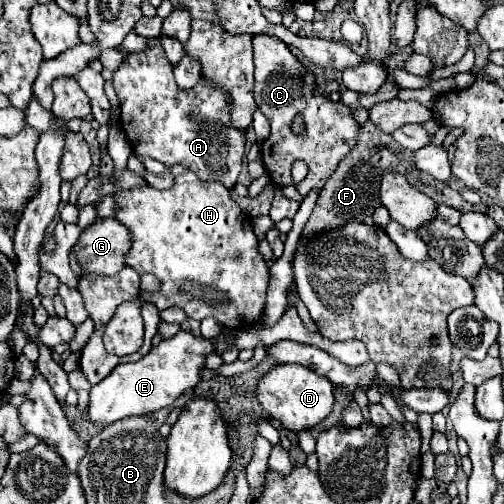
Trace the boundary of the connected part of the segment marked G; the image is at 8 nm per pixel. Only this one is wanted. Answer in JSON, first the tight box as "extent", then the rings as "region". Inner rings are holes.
{"extent":[73,219,131,275],"region":[[[117,219],[89,225],[73,247],[83,273],[117,275],[125,267],[125,255],[131,249],[129,233]]]}

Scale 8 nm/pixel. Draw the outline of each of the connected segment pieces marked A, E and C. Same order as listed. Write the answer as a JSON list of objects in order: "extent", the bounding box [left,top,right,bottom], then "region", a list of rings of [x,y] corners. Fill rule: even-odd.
[{"extent":[113,39,247,189],"region":[[[151,39],[151,47],[147,51],[129,53],[127,61],[121,63],[117,71],[113,71],[113,87],[121,101],[121,129],[125,131],[133,155],[137,157],[151,157],[155,161],[161,161],[163,165],[171,167],[175,163],[185,165],[189,171],[193,171],[203,181],[219,181],[227,189],[231,189],[237,183],[237,177],[241,173],[241,163],[245,157],[245,141],[247,133],[243,129],[233,127],[231,123],[231,97],[229,93],[215,85],[211,79],[201,77],[199,83],[191,89],[179,89],[173,77],[173,65],[165,57],[165,51],[159,45],[159,39]]]},{"extent":[89,331,213,425],"region":[[[181,331],[171,339],[161,341],[153,347],[141,361],[117,365],[101,385],[91,387],[89,391],[89,421],[93,425],[111,425],[129,415],[153,413],[157,409],[169,407],[177,397],[181,397],[187,389],[193,389],[201,379],[199,371],[205,367],[205,355],[213,353],[211,339],[195,339],[191,333]]]},{"extent":[253,35,359,197],"region":[[[255,35],[253,37],[253,63],[255,63],[255,103],[259,111],[269,119],[271,123],[271,135],[261,145],[263,163],[273,179],[275,185],[291,185],[291,165],[295,159],[303,159],[309,165],[309,175],[297,183],[297,191],[301,197],[307,197],[313,189],[321,191],[333,171],[337,169],[337,163],[357,145],[359,137],[359,125],[353,119],[349,107],[345,107],[341,101],[333,103],[325,95],[315,95],[313,85],[315,77],[297,61],[297,57],[289,51],[289,47],[269,35]],[[295,113],[303,113],[307,131],[303,135],[291,133],[291,119]]]}]

